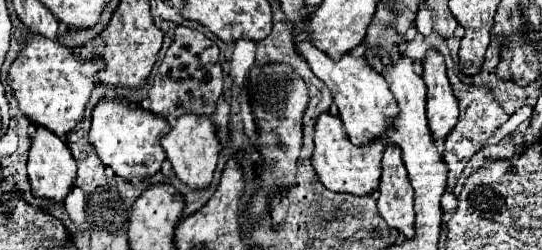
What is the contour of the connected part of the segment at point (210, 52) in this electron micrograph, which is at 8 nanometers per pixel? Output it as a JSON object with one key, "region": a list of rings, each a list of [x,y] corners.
{"region":[[[177,26],[173,44],[157,68],[153,88],[149,90],[149,110],[165,120],[175,120],[183,114],[213,116],[217,100],[223,90],[223,76],[219,64],[219,48],[199,30]]]}

